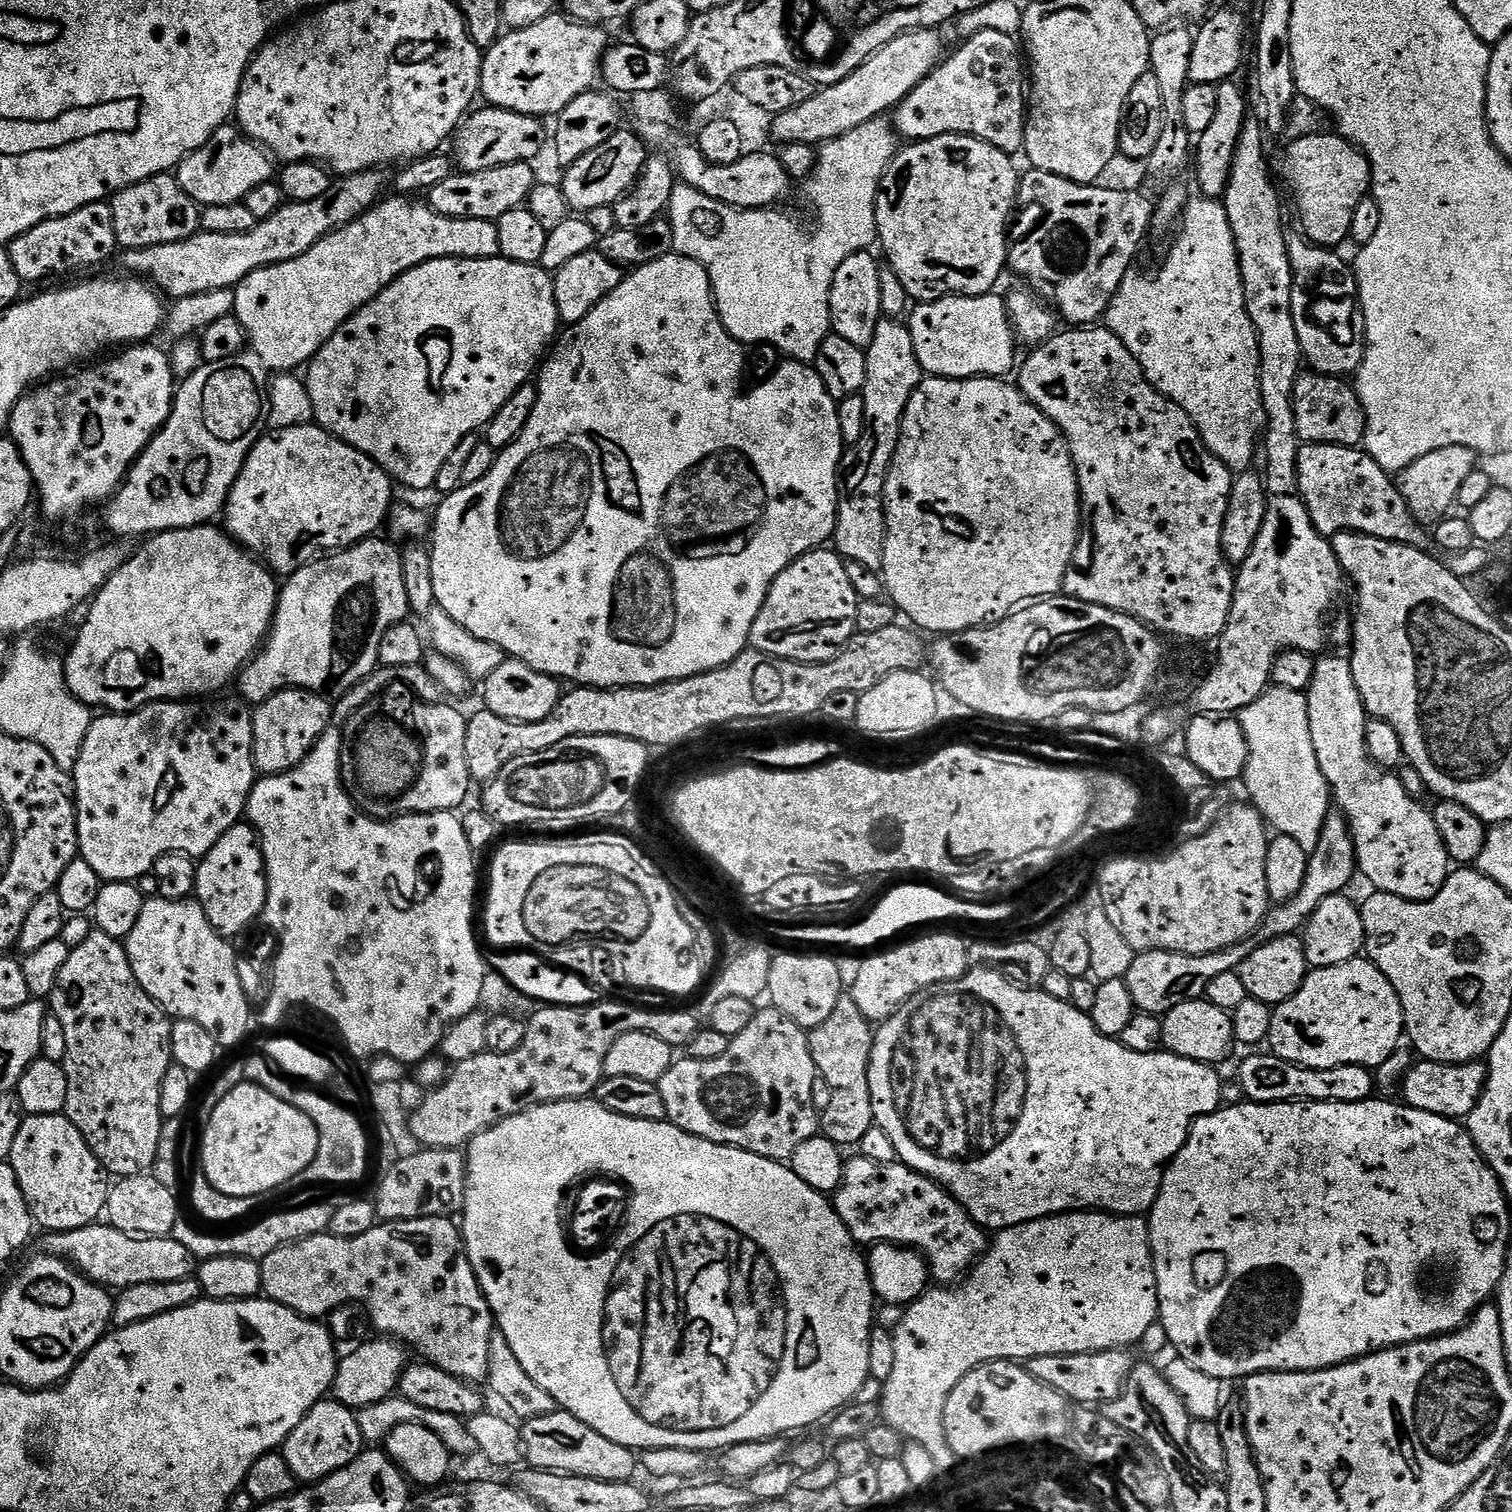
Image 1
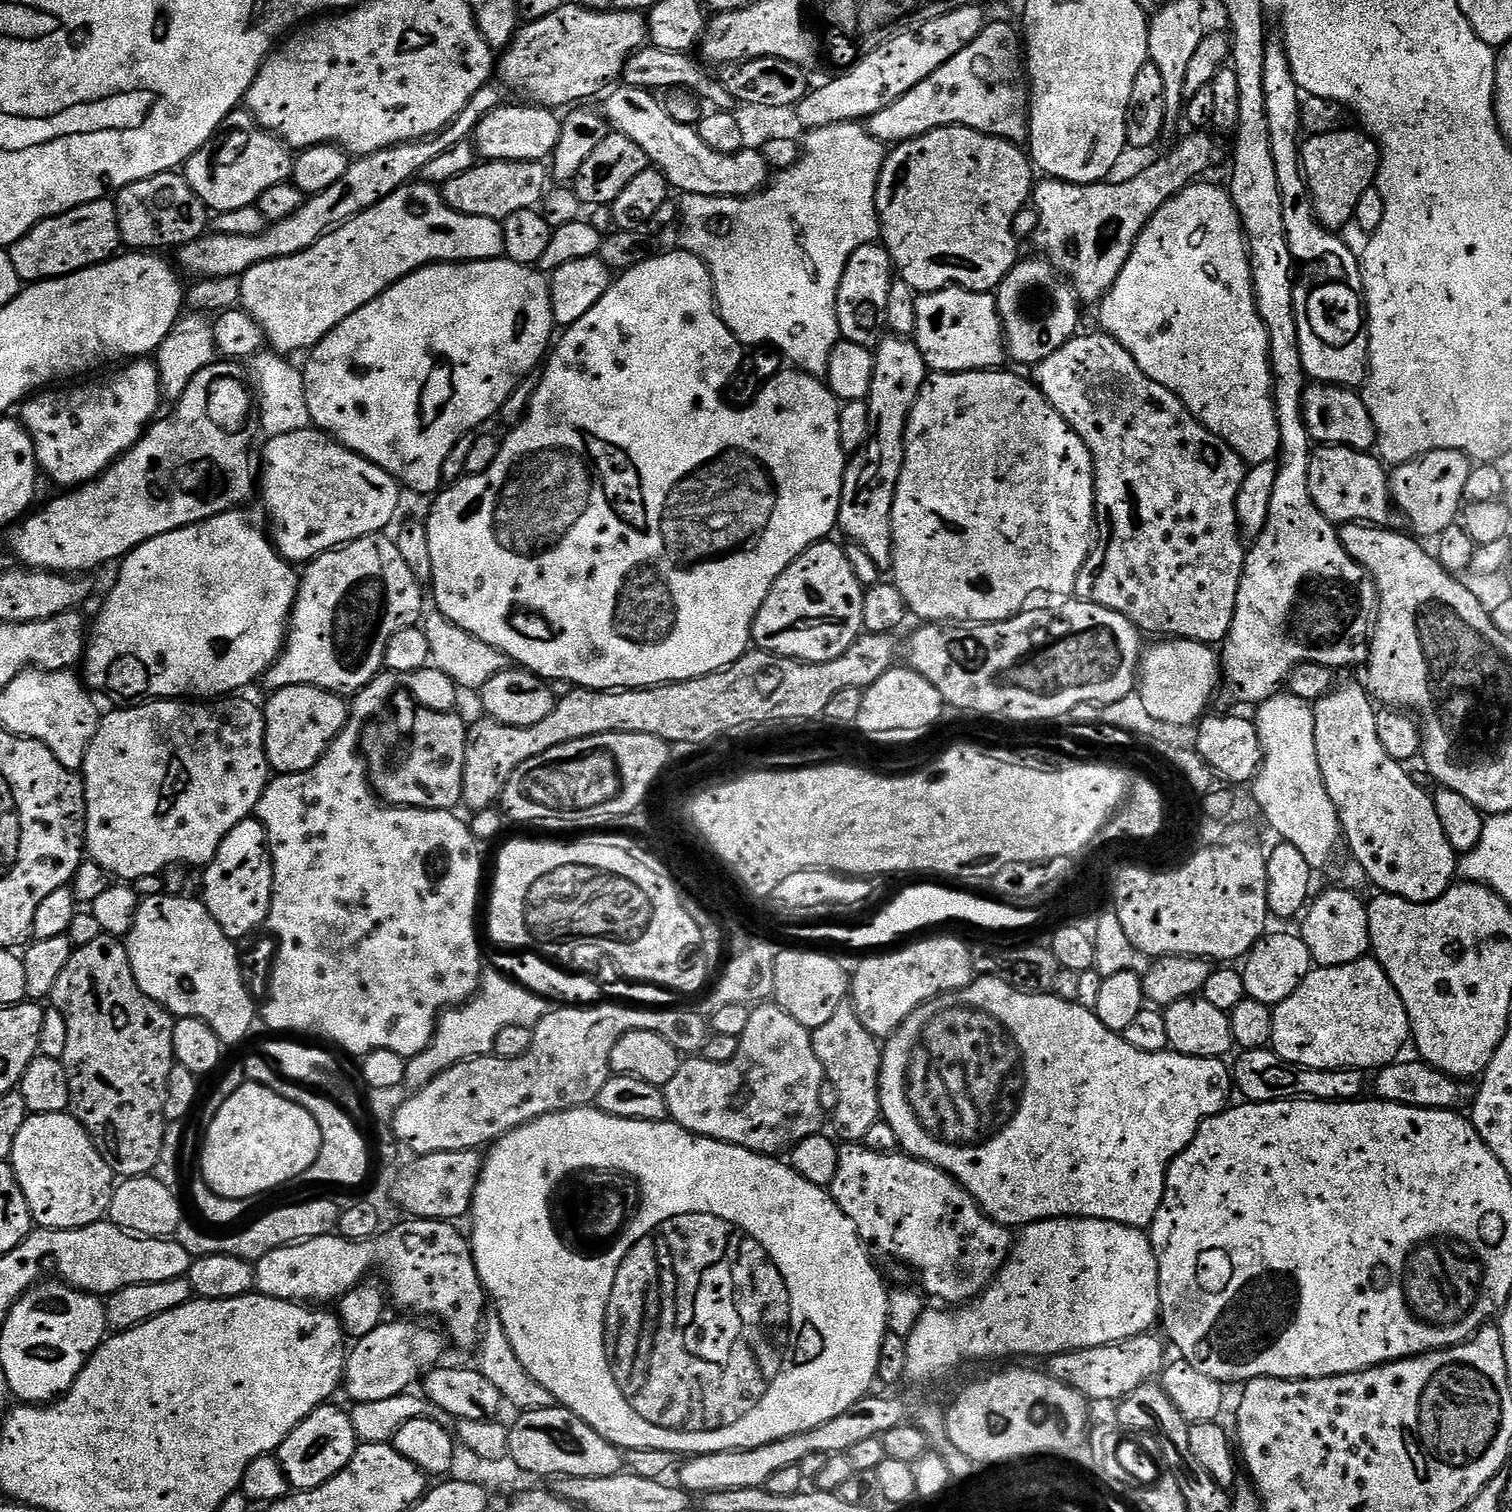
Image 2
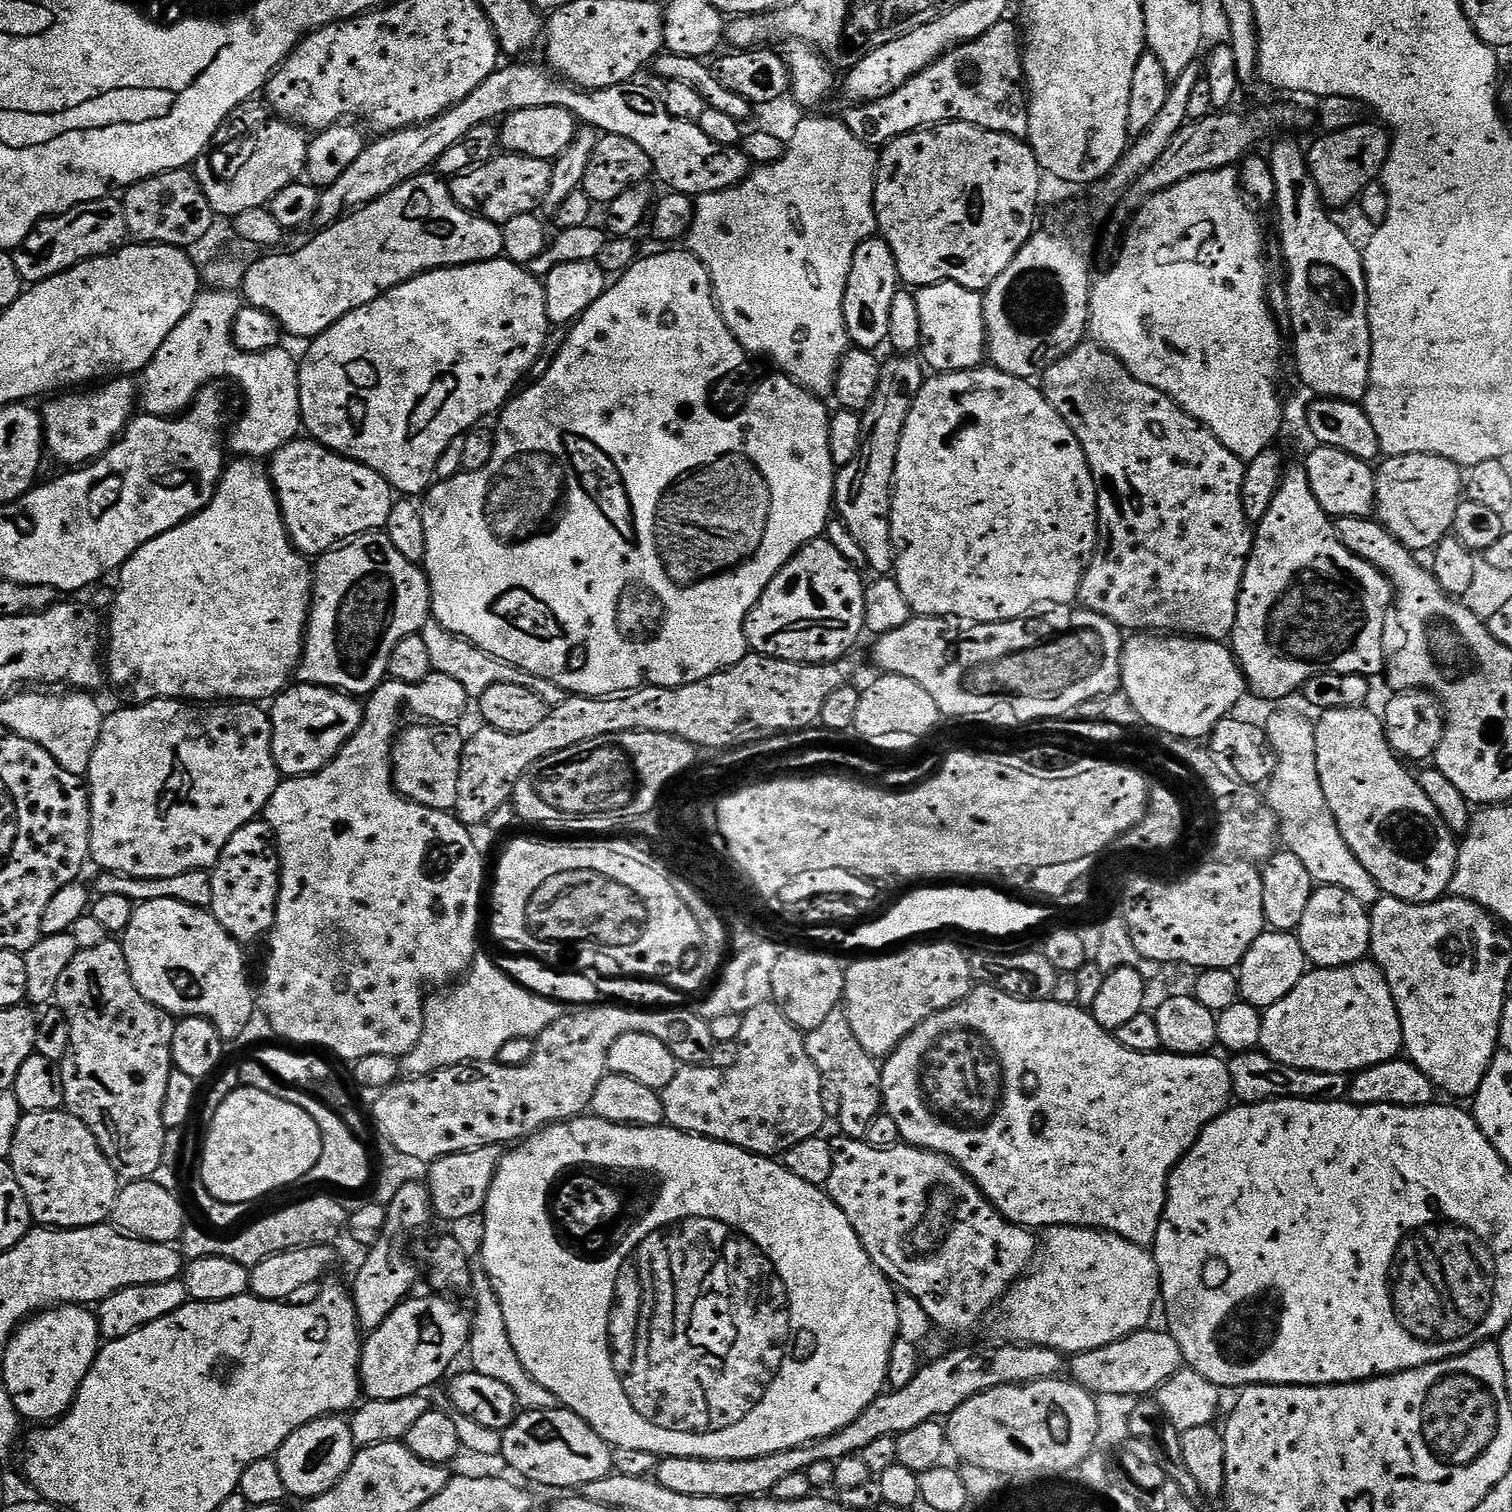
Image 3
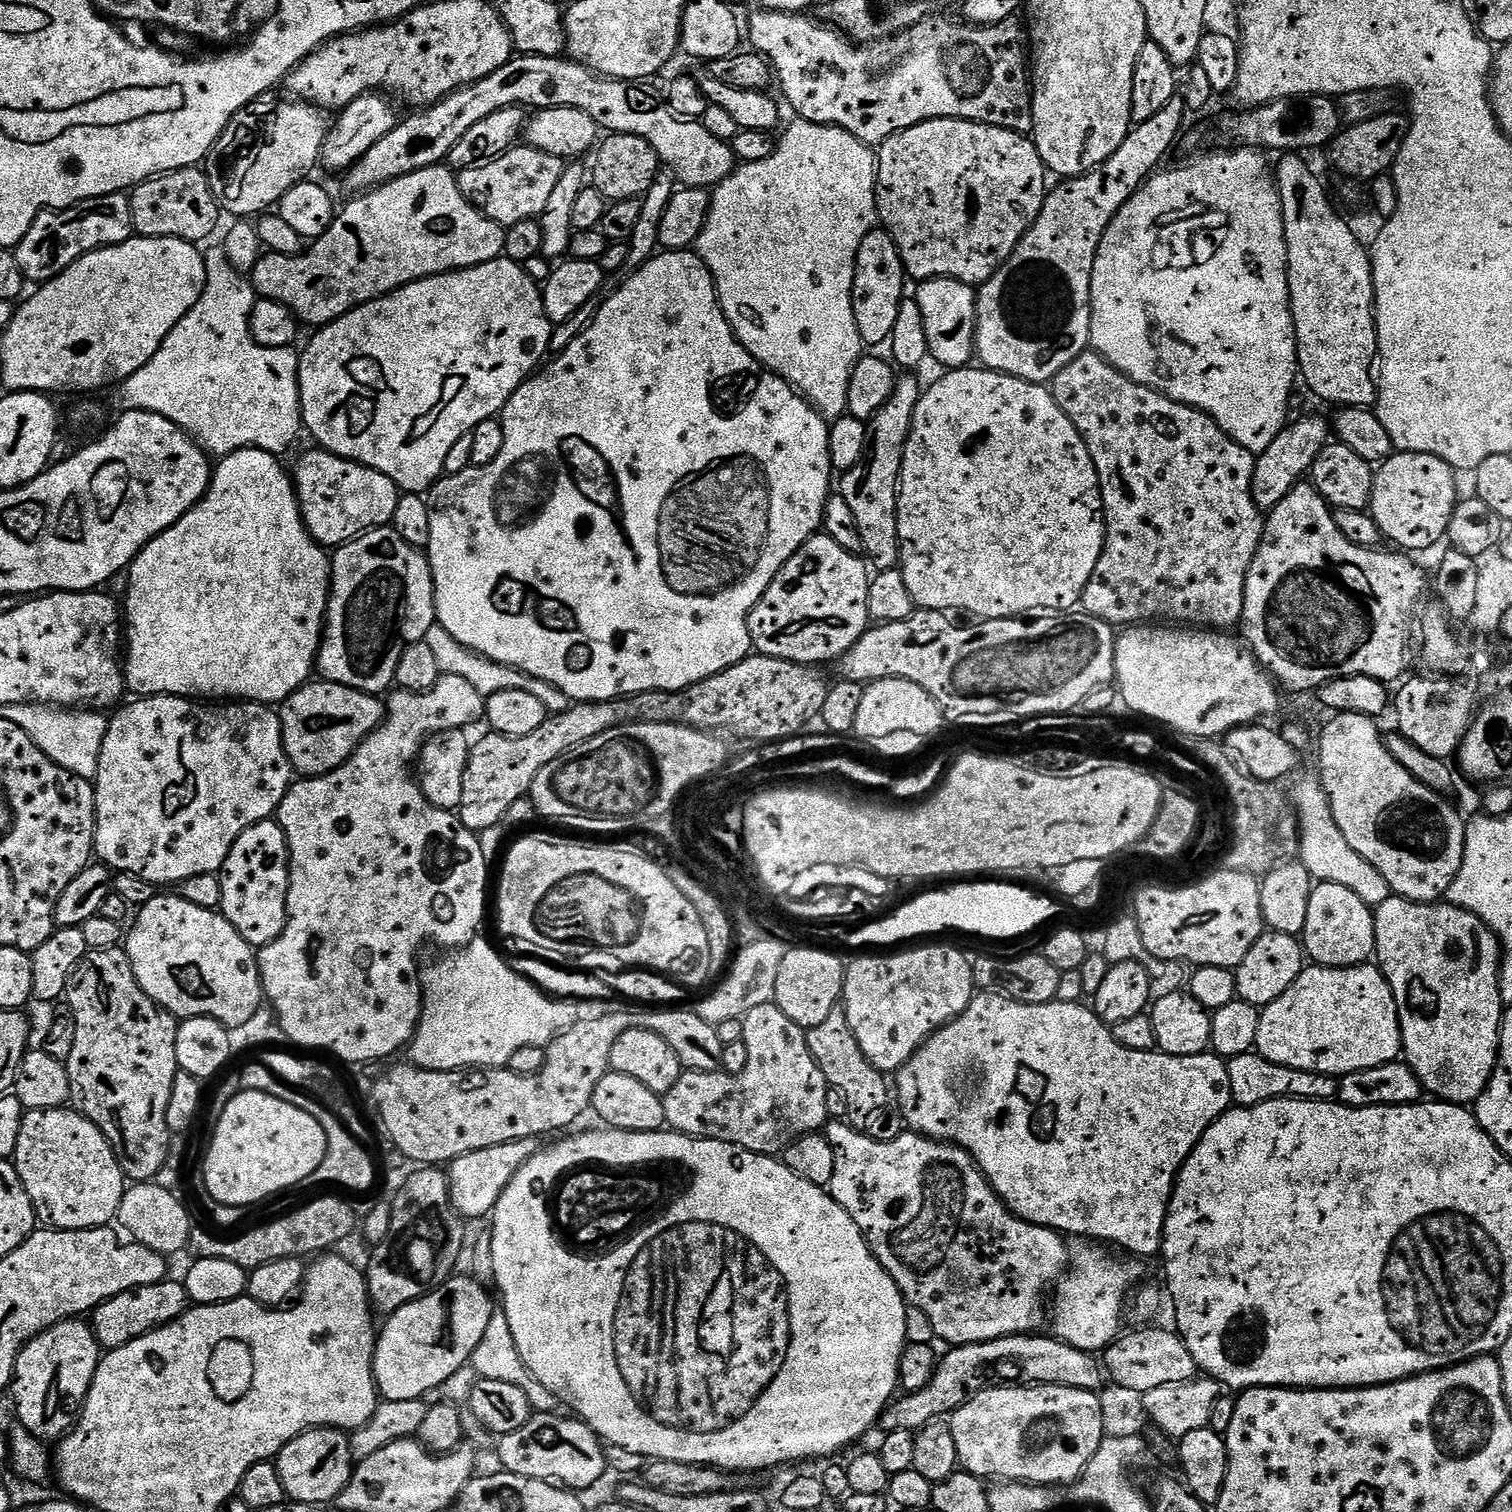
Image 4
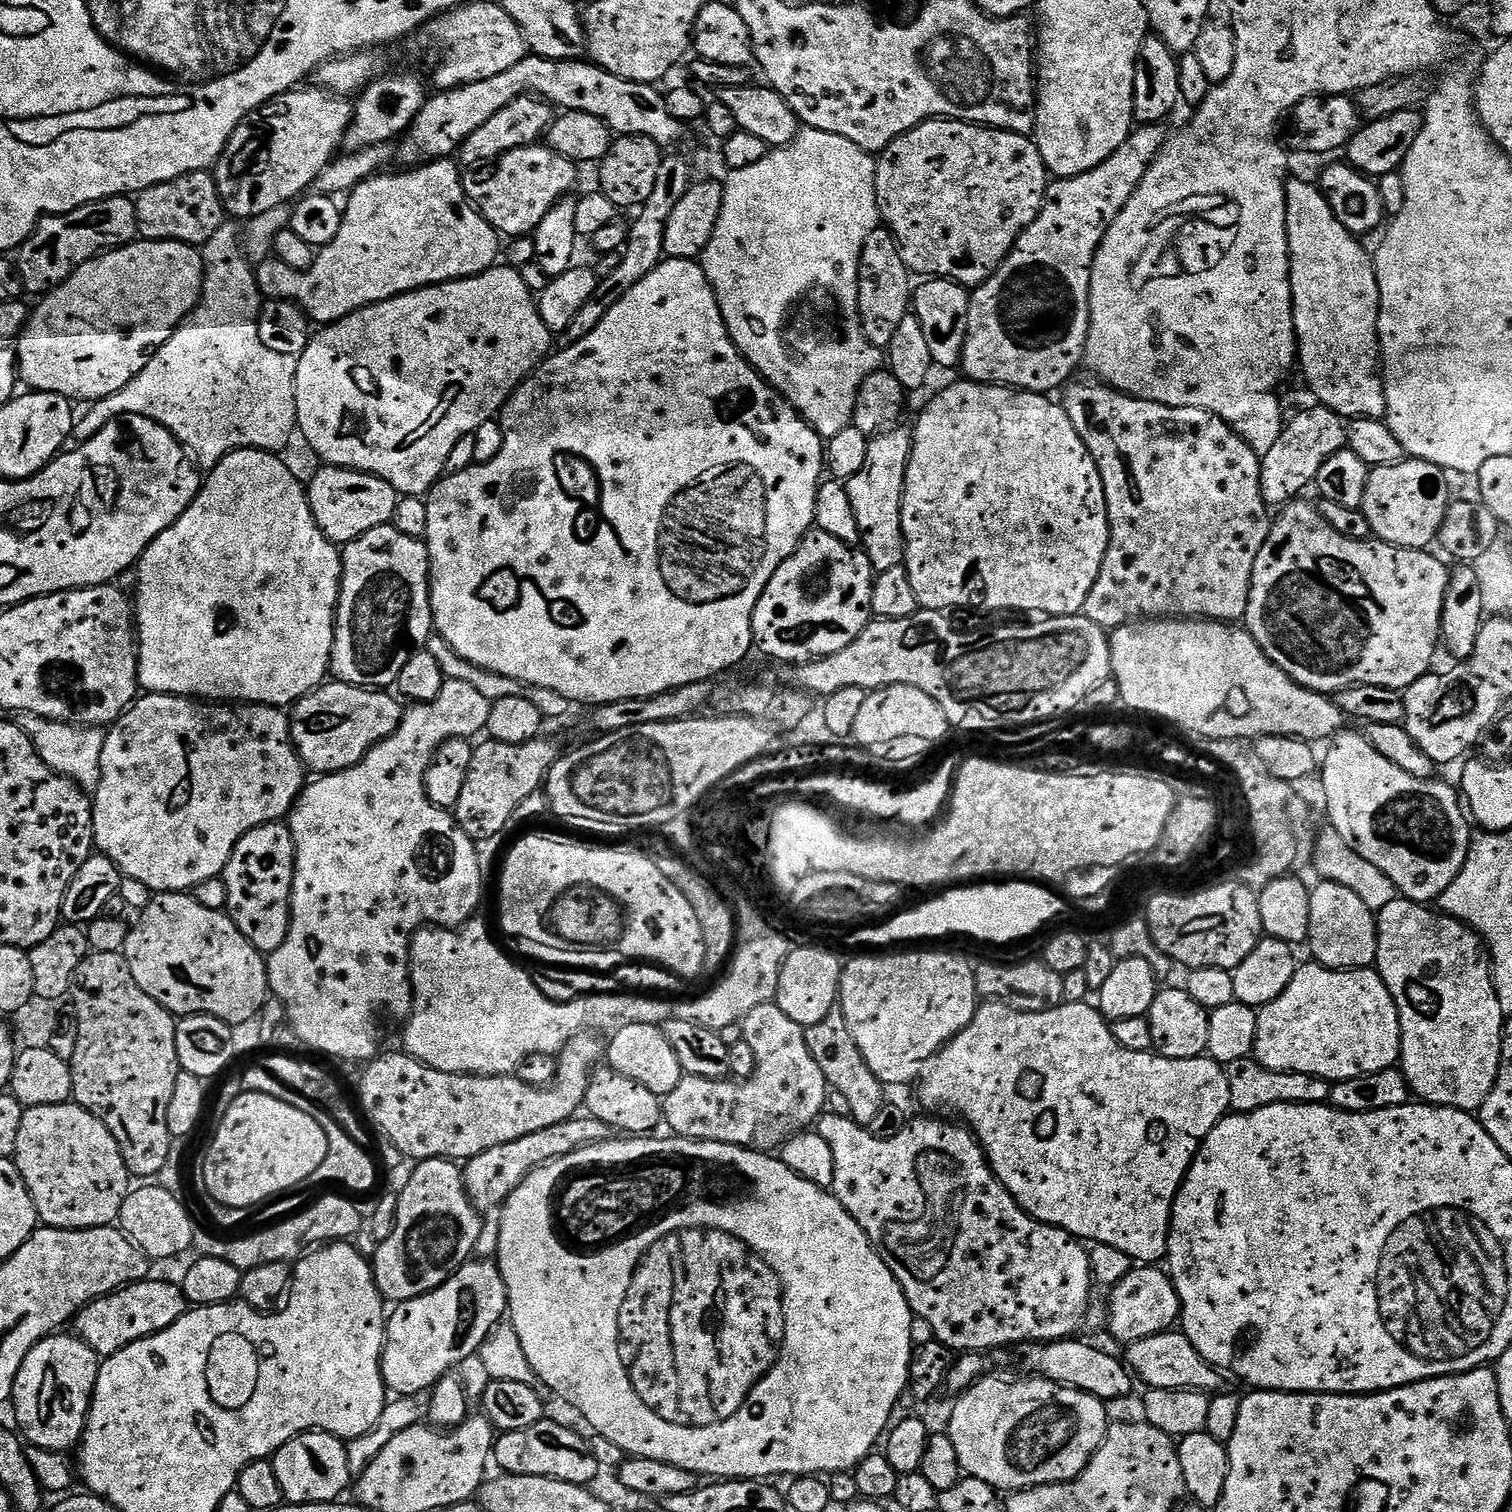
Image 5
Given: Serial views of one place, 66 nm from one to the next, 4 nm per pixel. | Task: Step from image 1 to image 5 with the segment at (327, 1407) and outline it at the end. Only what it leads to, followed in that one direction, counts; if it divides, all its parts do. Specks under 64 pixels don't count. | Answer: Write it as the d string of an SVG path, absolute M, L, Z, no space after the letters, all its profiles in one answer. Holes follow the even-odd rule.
M303 1432L286 1442L286 1446L279 1448L271 1457L285 1501L289 1504L331 1504L339 1501L347 1488L349 1491L354 1476L347 1466L347 1452L345 1441L329 1432Z

